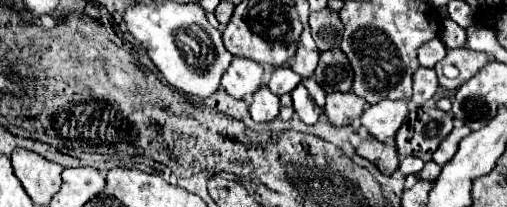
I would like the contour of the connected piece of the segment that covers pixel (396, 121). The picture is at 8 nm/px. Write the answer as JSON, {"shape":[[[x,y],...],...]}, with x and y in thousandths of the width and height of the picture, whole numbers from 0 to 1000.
{"shape":[[[757,478],[742,507],[730,507],[714,546],[710,594],[726,623],[726,643],[734,662],[742,662],[746,681],[761,681],[781,652],[781,633],[797,594],[801,556],[805,556],[805,517],[801,517],[797,478],[789,478],[789,488]]]}

